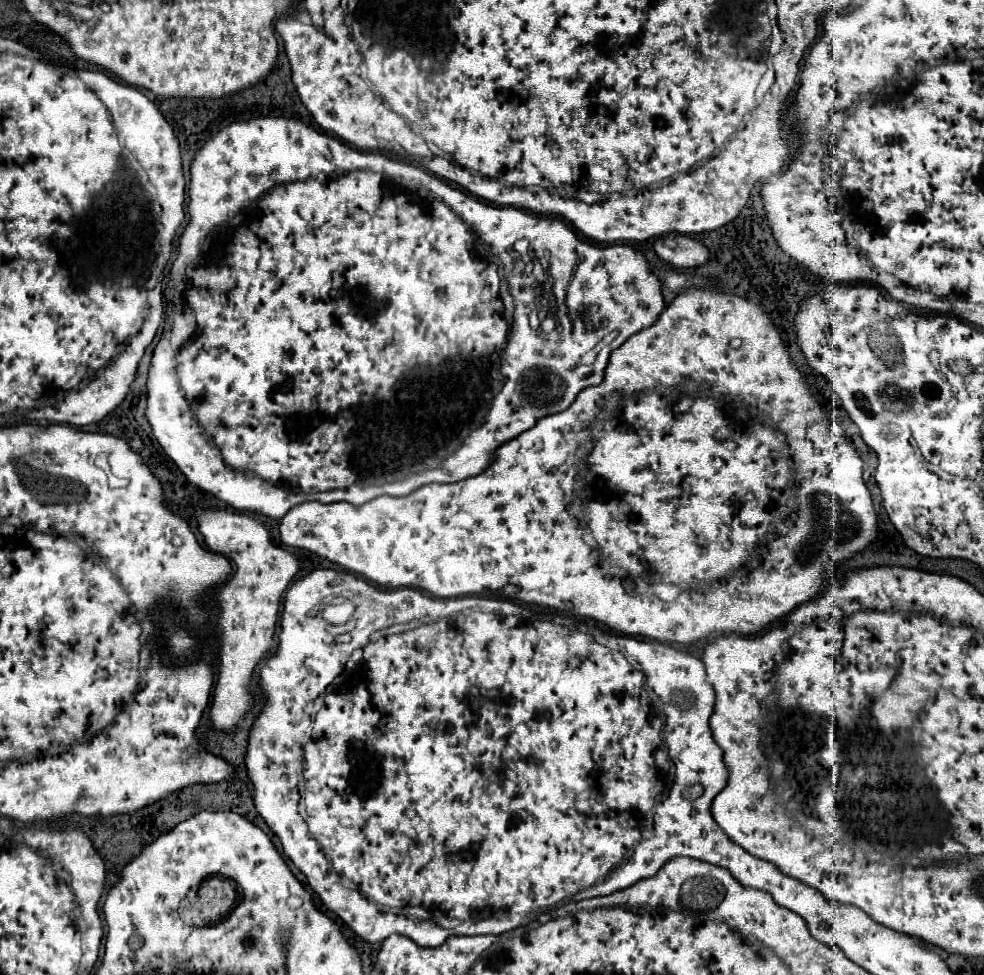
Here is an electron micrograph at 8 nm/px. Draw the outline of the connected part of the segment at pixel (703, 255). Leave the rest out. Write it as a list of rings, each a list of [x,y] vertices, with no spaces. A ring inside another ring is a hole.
[[[674,234],[672,238],[676,242],[674,248],[670,248],[666,244],[666,238],[658,238],[654,242],[654,250],[656,250],[658,258],[664,260],[666,264],[670,264],[674,268],[692,268],[692,266],[700,266],[708,260],[708,248],[704,248],[704,244],[700,244],[698,240],[680,236],[680,234]]]

